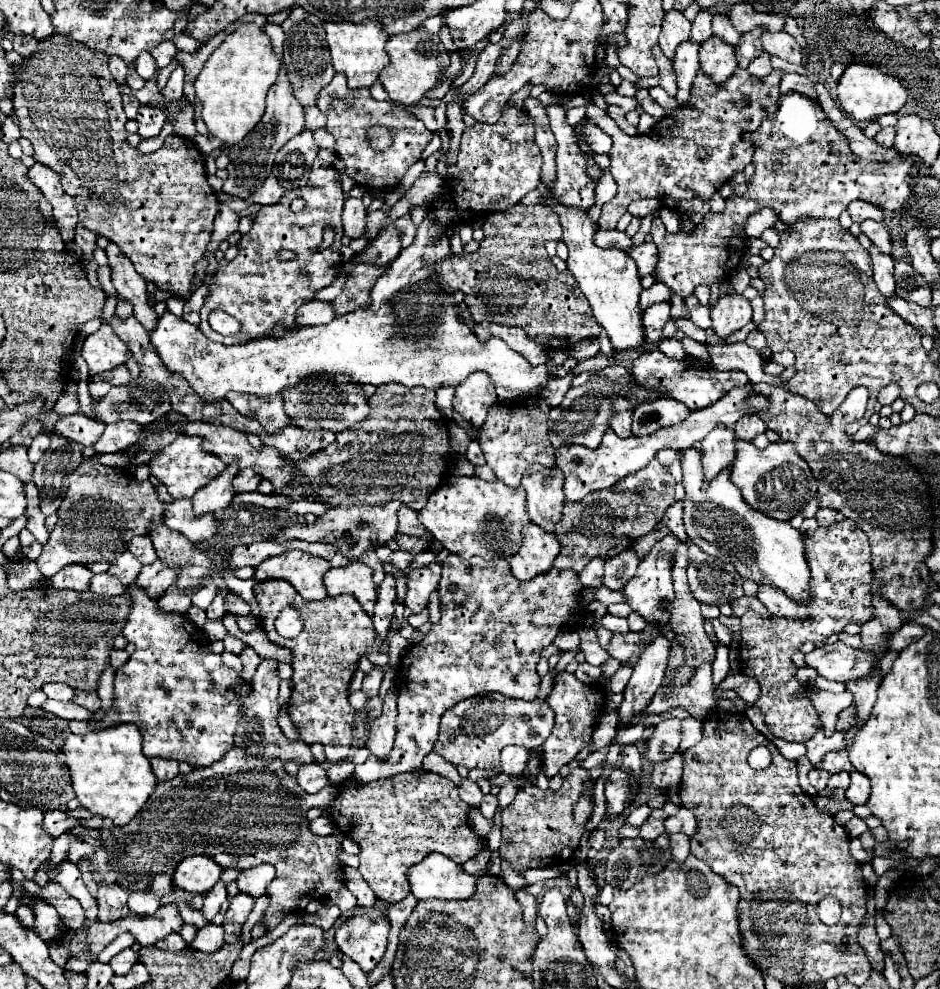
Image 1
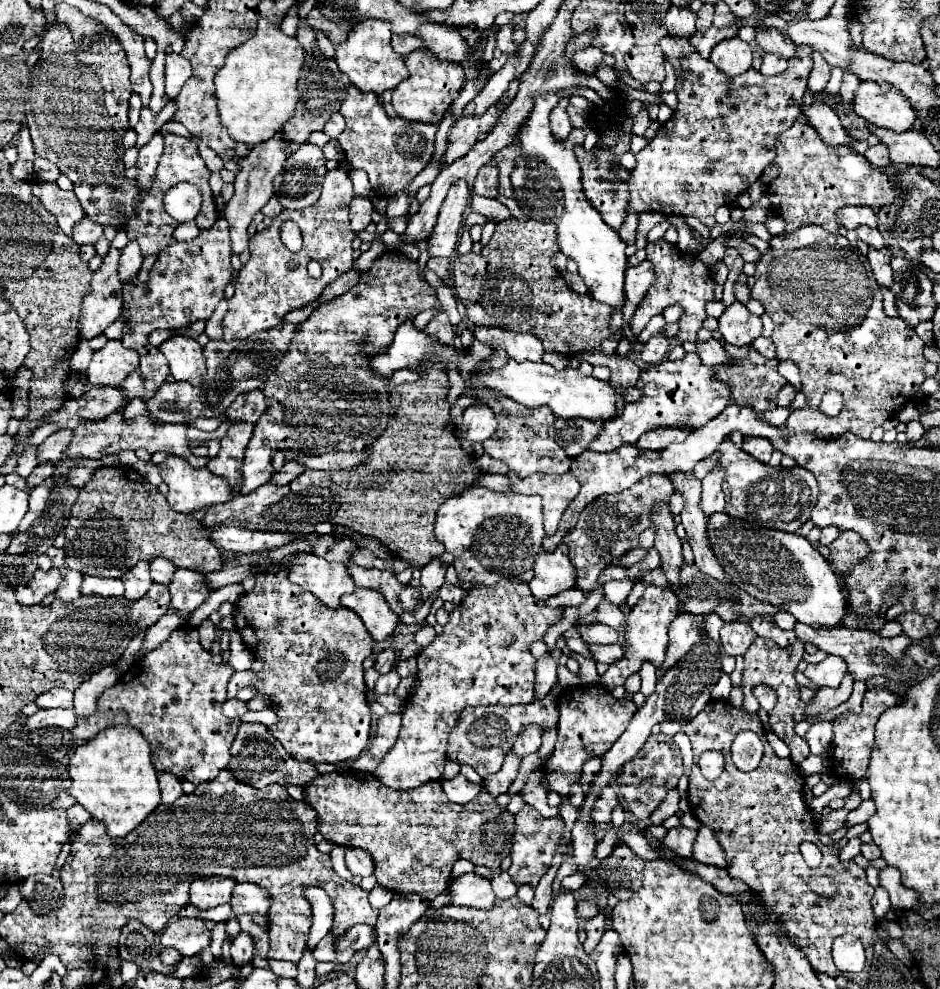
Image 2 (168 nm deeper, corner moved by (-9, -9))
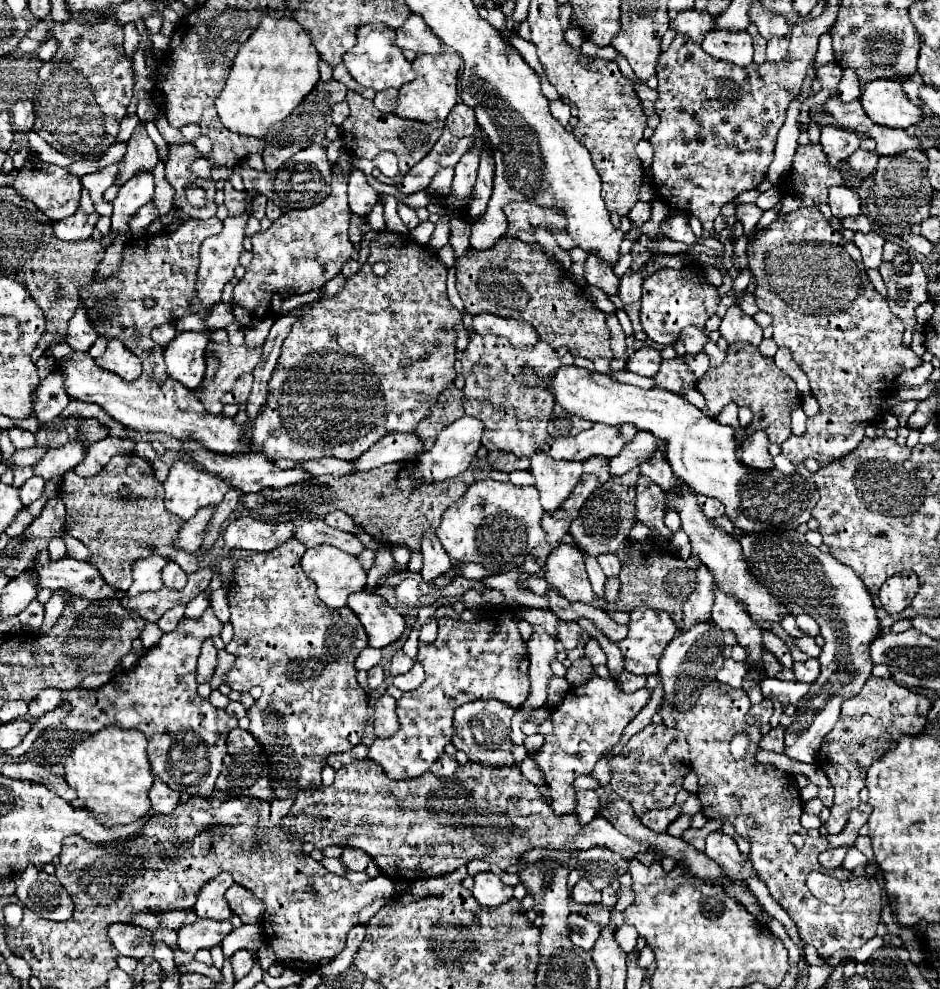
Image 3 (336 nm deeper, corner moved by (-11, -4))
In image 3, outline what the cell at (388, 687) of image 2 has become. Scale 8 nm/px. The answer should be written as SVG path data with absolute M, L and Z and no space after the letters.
M398 650L392 658L392 666L390 666L390 674L398 676L398 674L406 674L410 668L414 666L414 660L410 656L406 656L402 650Z

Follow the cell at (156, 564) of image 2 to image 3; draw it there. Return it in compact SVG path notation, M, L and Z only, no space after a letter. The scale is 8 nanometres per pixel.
M170 562L170 564L162 570L162 578L164 578L164 586L166 586L166 588L182 590L182 588L186 586L188 574L186 574L176 562Z

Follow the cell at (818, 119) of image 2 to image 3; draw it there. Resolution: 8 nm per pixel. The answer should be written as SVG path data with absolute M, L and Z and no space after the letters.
M824 126L820 144L830 162L830 168L840 168L840 162L860 148L860 138L850 130Z

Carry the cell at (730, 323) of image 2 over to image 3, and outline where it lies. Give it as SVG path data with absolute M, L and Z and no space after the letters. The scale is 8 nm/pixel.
M730 306L720 324L720 334L728 344L734 342L750 342L758 346L762 342L762 328L754 322L754 318L746 316L740 306Z

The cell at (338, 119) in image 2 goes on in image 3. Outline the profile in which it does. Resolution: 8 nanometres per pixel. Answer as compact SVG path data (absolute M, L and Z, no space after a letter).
M342 100L332 108L332 120L336 126L340 126L346 120L346 116L348 116L348 104Z

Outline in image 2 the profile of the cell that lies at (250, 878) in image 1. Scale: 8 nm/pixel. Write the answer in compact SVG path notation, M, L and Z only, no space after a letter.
M238 883L232 891L232 909L236 915L242 913L268 913L270 899L268 899L268 889L260 887L256 883Z

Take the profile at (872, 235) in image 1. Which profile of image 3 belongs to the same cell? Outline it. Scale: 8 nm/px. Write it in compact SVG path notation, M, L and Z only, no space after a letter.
M860 214L858 218L844 218L844 220L840 220L840 224L848 230L858 230L858 232L864 232L864 234L872 230L872 224L868 222L868 218L864 214Z

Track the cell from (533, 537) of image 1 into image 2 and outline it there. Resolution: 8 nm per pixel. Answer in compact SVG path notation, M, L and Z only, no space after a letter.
M560 543L554 551L536 553L534 577L528 583L536 599L548 599L576 585L576 571L568 559L568 547Z

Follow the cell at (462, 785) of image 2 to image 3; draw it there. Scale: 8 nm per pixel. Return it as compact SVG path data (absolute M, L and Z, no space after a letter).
M442 754L442 758L438 758L438 762L434 762L434 766L430 766L430 772L434 772L440 778L450 778L458 766L460 764L452 756Z

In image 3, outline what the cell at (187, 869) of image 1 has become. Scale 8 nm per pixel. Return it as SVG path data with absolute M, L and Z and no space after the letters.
M228 872L218 874L214 880L206 882L198 894L196 900L196 914L198 918L210 918L210 920L228 920L232 916L226 900L224 900L224 892L234 884L232 876Z

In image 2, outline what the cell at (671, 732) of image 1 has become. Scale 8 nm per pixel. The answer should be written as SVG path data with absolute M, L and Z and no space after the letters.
M650 735L644 747L636 753L636 757L622 767L614 787L620 799L626 801L628 809L638 819L648 819L652 811L660 805L660 801L666 797L666 789L678 785L682 773L684 773L684 765L678 745L672 739L668 739L668 735Z

